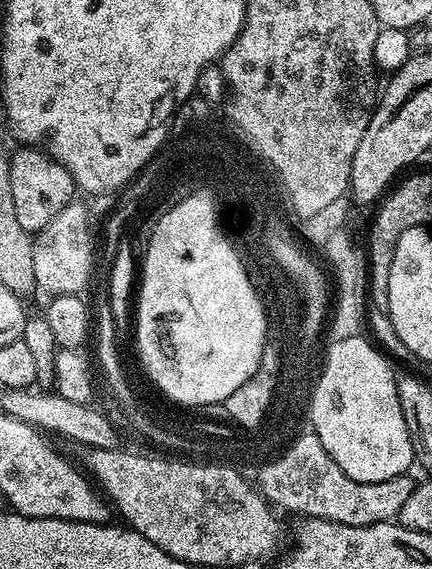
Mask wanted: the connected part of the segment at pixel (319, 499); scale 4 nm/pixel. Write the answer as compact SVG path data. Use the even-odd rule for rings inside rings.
M304 434L296 446L284 448L274 463L269 463L258 473L259 490L274 508L282 512L294 511L297 517L326 519L339 525L375 525L396 520L403 501L411 497L415 486L412 474L391 477L391 481L356 483L323 449L316 435Z

